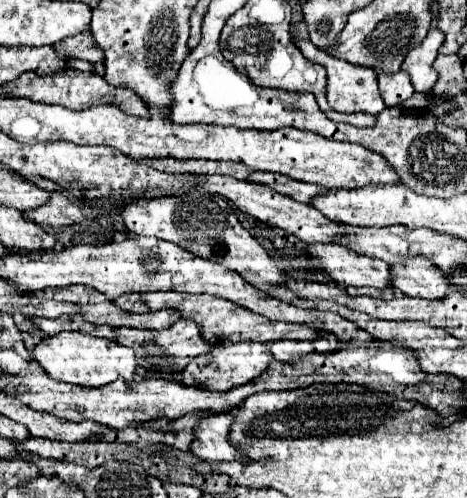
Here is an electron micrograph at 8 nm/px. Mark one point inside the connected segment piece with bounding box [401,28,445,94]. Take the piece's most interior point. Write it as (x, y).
(419, 63)

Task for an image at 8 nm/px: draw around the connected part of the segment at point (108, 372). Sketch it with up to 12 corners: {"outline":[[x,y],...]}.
{"outline":[[61,332],[33,350],[51,378],[101,388],[135,378],[135,352]]}

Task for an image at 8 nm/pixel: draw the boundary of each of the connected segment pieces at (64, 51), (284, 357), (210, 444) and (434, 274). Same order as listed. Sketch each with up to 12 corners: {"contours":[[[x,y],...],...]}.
{"contours":[[[87,32],[65,38],[53,48],[59,56],[103,62]],[[279,340],[269,344],[275,360],[295,362],[313,352],[313,342]],[[233,414],[199,418],[191,454],[209,462],[243,462],[227,440]],[[425,258],[393,266],[393,286],[405,296],[439,300],[447,276]]]}

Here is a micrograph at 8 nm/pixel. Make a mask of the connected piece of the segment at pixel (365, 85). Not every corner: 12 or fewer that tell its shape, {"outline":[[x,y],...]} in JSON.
{"outline":[[293,24],[295,46],[325,66],[327,100],[337,112],[385,108],[371,68],[331,58]]}

